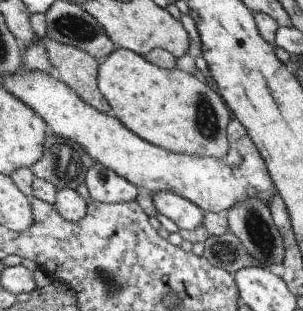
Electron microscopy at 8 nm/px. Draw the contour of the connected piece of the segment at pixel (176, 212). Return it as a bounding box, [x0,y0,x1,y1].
[152,192,206,230]

